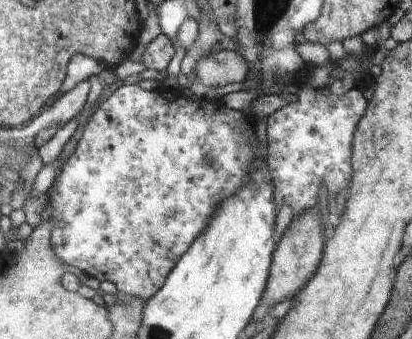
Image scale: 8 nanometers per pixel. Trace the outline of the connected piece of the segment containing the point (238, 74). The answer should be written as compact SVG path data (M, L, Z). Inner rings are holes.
M235 50L214 51L202 57L196 68L197 82L208 87L219 87L229 83L242 83L248 78L246 62Z

